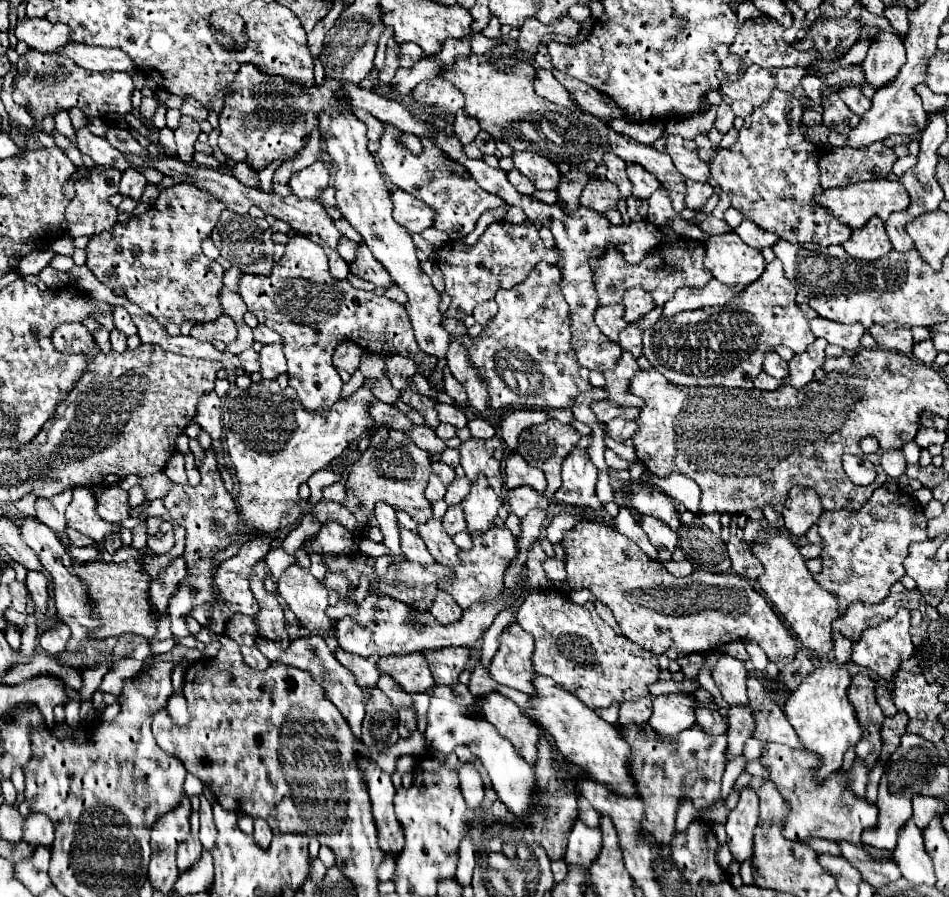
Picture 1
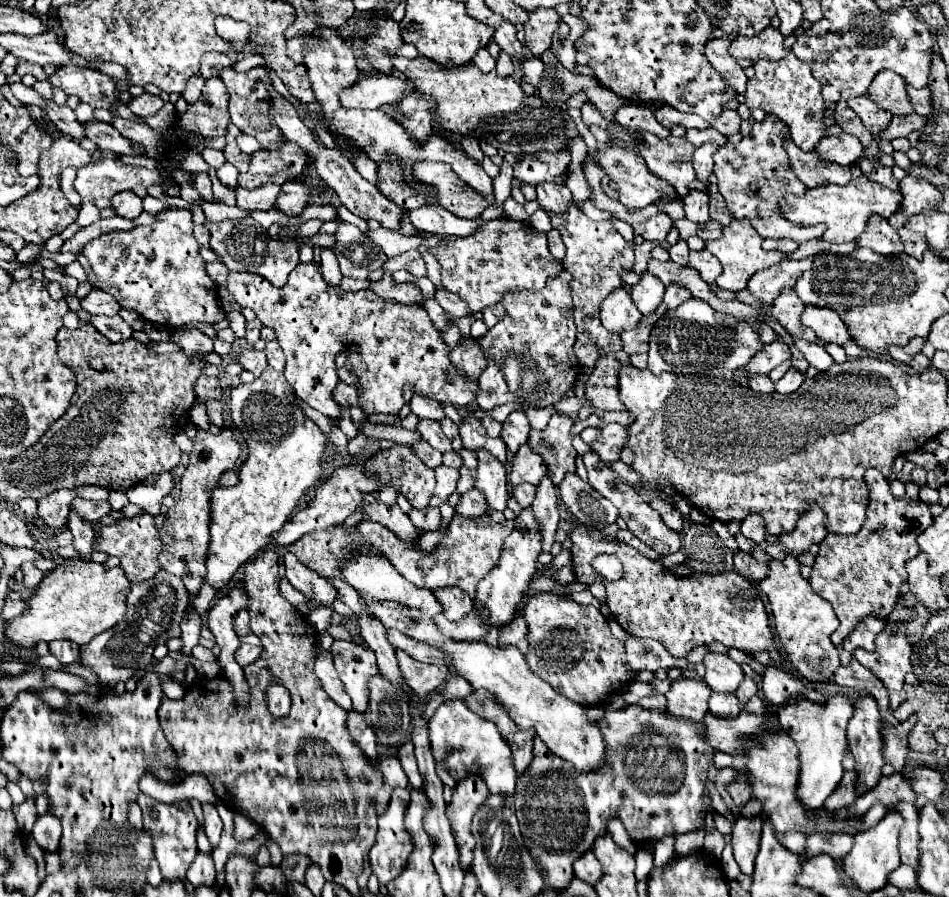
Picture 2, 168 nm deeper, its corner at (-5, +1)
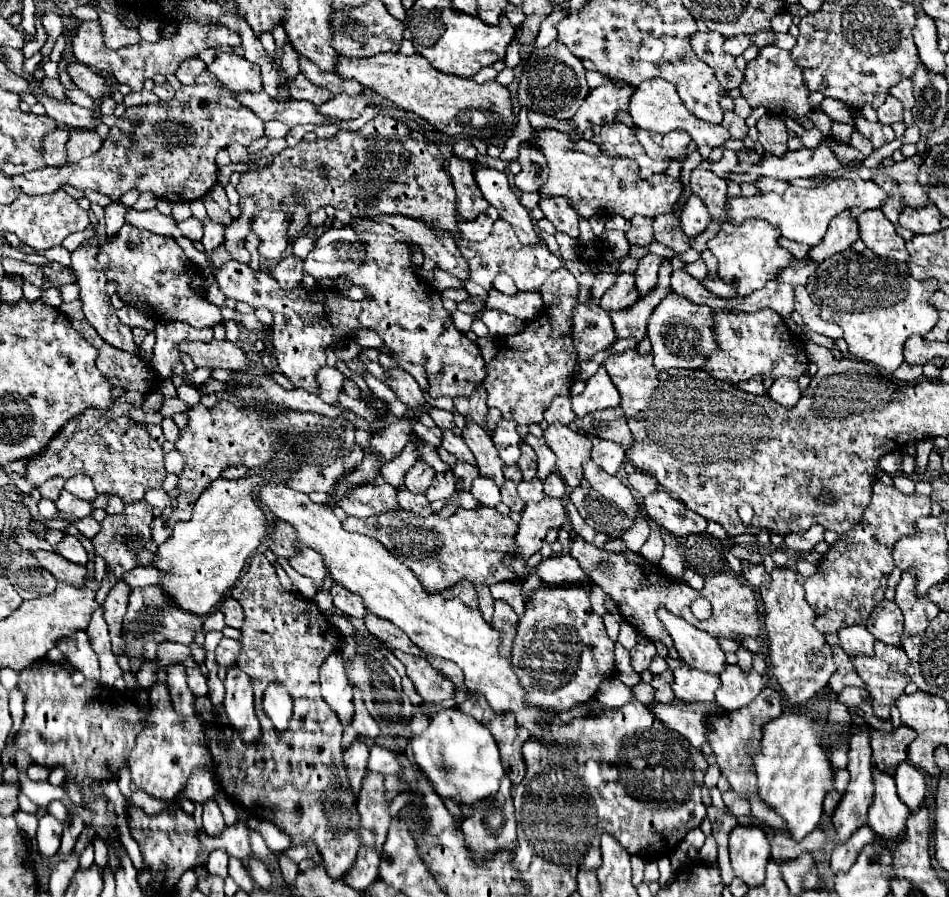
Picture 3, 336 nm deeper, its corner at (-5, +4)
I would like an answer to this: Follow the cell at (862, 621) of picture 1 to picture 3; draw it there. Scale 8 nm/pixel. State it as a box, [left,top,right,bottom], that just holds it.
[839,625,875,657]

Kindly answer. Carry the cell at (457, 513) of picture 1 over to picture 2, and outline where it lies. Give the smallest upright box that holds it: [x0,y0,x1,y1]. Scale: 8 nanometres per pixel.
[455,488,487,518]

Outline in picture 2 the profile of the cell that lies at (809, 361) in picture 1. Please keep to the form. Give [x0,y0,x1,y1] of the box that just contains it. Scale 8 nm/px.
[775,368,805,394]

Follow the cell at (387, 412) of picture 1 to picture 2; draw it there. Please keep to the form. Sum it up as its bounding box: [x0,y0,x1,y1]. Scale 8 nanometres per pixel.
[333,382,363,410]

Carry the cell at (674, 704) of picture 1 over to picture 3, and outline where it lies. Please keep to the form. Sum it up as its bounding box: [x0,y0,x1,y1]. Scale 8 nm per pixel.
[673,665,719,703]

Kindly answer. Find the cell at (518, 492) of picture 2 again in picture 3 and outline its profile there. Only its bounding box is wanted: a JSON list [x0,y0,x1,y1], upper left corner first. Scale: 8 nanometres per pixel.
[517,477,545,503]

